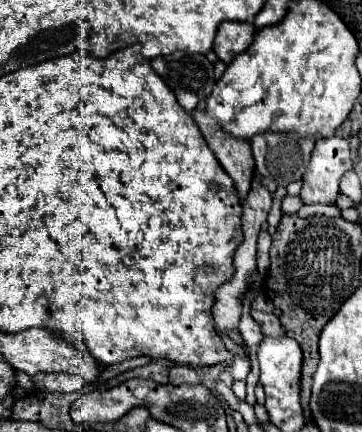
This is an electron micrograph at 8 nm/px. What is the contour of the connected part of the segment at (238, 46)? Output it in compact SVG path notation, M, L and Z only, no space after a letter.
M225 21L219 25L215 37L215 53L223 63L231 63L231 59L243 53L253 43L255 27L253 23L239 23L239 21Z

